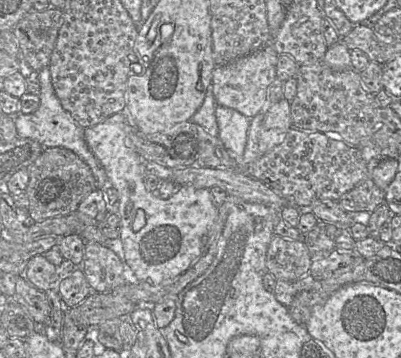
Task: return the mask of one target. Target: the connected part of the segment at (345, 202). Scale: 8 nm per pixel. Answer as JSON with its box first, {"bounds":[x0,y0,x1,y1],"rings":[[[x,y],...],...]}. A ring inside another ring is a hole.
{"bounds":[339,175,385,214],"rings":[[[369,175],[339,200],[340,206],[349,214],[371,213],[385,202],[385,191],[376,186]]]}

